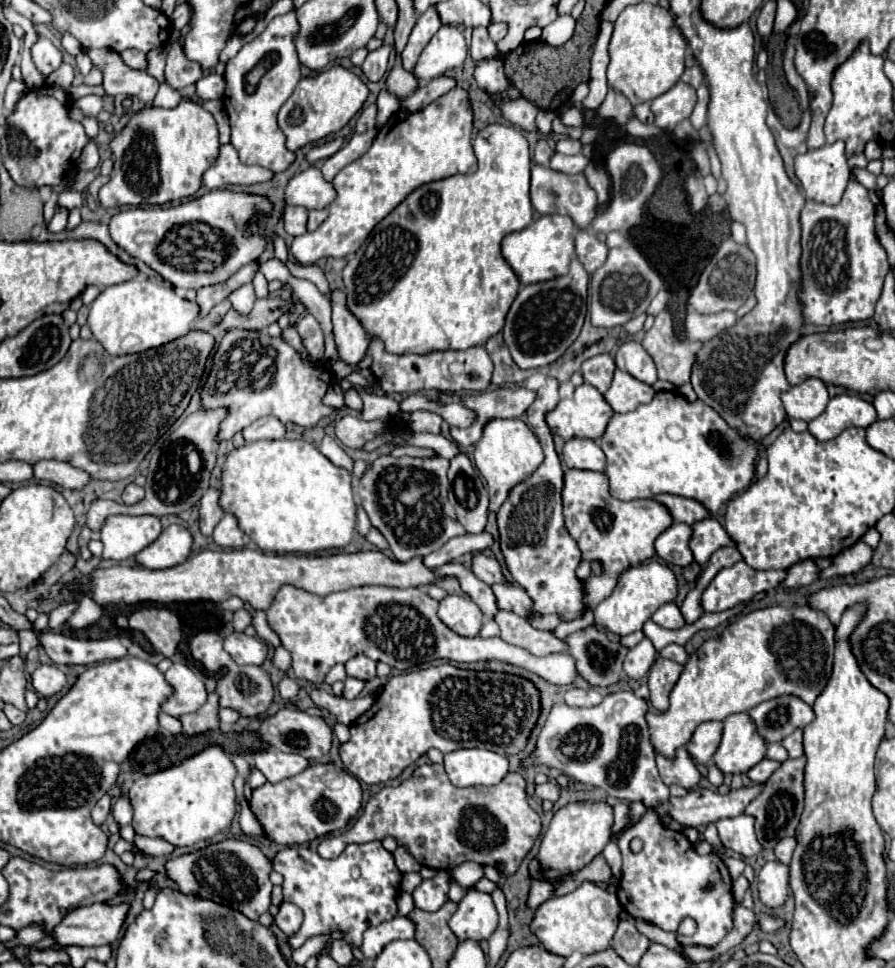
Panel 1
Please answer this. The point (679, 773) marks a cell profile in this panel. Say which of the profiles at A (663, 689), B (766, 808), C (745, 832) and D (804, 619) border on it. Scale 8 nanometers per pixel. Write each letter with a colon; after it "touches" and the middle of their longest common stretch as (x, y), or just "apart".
A: apart
B: apart
C: apart
D: touches (672, 754)

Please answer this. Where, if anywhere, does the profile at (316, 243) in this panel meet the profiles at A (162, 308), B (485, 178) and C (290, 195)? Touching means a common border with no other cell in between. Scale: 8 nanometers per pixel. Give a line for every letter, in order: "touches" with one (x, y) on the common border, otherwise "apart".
A: apart
B: touches (420, 186)
C: touches (335, 194)

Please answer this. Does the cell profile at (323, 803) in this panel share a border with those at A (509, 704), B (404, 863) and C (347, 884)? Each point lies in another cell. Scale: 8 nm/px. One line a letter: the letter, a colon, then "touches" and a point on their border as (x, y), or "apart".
A: touches (350, 772)
B: apart
C: touches (295, 844)

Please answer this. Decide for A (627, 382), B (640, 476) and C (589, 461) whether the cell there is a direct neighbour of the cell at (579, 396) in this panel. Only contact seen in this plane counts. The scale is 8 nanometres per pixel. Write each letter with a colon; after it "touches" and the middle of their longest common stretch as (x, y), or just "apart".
A: touches (607, 403)
B: touches (605, 425)
C: touches (581, 437)

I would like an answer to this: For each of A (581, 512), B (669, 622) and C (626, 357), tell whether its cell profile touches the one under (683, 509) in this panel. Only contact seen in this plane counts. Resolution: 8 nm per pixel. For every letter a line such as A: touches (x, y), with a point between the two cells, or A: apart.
A: touches (665, 508)
B: apart
C: apart

